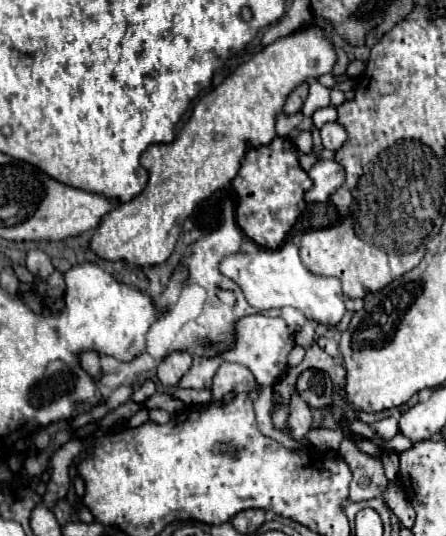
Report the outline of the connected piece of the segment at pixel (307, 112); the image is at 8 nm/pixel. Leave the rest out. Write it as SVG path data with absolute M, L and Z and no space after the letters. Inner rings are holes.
M311 81L309 83L309 97L307 101L303 103L303 109L301 113L305 117L311 117L317 109L323 109L323 107L329 107L329 89L323 87L319 81Z

